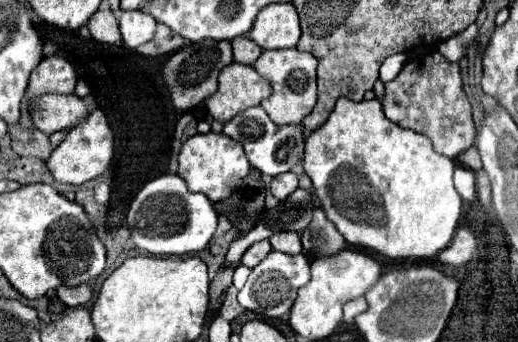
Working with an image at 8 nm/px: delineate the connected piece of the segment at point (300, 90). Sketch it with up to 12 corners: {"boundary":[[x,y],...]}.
{"boundary":[[265,50],[253,68],[271,84],[275,124],[303,128],[317,102],[317,58]]}

